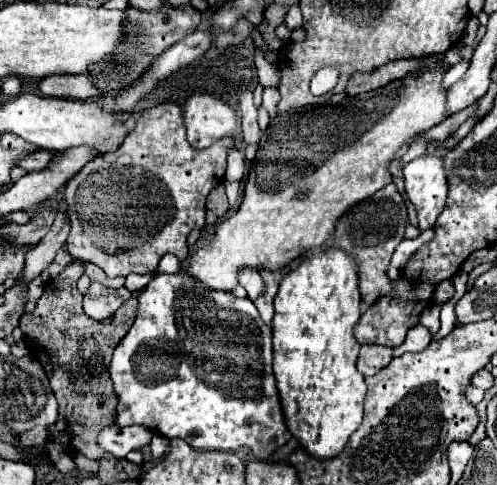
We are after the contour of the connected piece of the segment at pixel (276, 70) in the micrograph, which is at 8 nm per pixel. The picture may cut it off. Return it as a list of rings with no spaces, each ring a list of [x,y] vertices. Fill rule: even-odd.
[[[259,50],[255,52],[255,65],[259,83],[264,88],[277,88],[280,79],[280,68],[278,65],[268,62]]]

